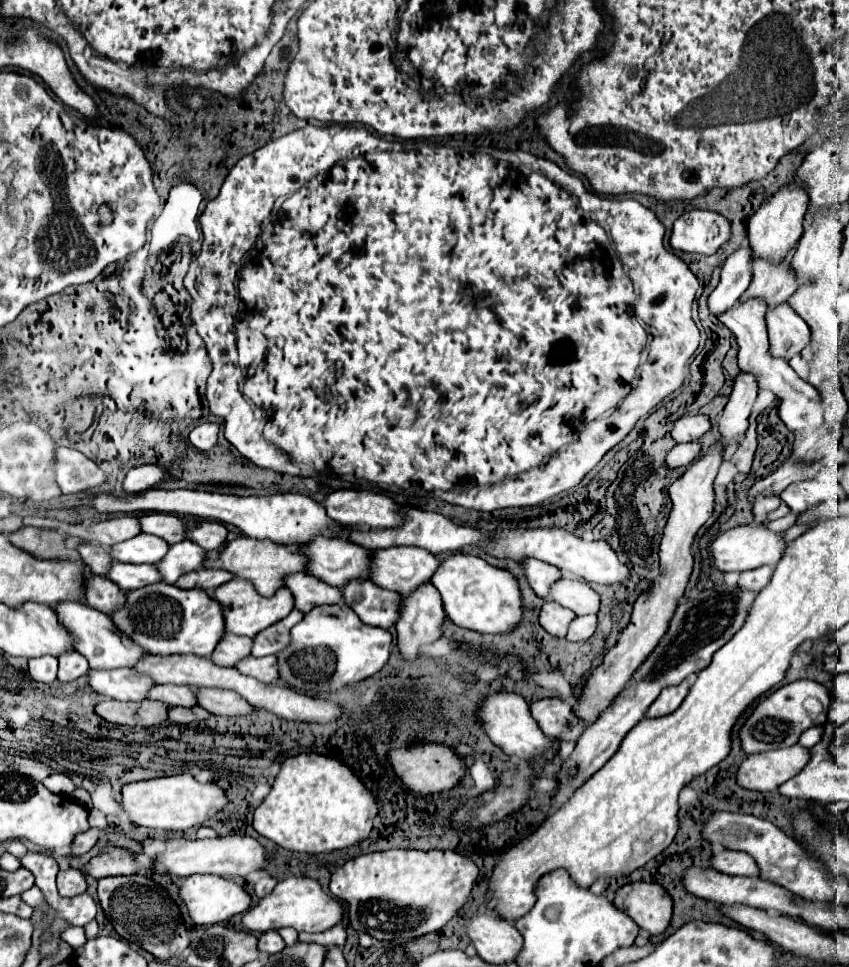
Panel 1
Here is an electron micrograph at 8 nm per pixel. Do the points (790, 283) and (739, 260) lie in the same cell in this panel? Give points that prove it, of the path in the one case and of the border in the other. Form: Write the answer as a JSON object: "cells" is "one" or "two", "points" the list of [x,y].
{"cells":"two","points":[[739,303],[740,297],[742,297],[742,295],[746,292],[746,289],[748,289],[750,283],[752,282],[753,260]]}

